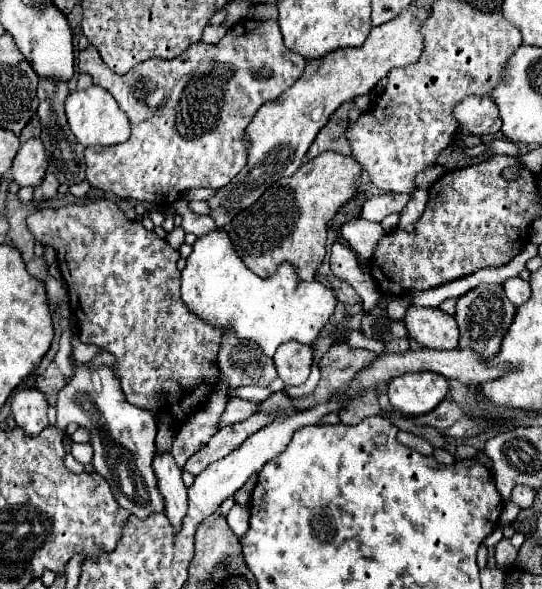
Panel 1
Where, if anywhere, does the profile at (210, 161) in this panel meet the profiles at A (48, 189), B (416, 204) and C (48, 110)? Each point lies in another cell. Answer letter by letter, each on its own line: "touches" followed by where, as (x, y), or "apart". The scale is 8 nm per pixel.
A: apart
B: apart
C: touches (85, 163)

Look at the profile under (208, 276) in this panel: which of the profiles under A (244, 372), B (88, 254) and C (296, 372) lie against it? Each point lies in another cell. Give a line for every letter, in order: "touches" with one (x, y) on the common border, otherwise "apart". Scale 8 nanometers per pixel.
A: touches (250, 341)
B: touches (192, 312)
C: touches (289, 341)

